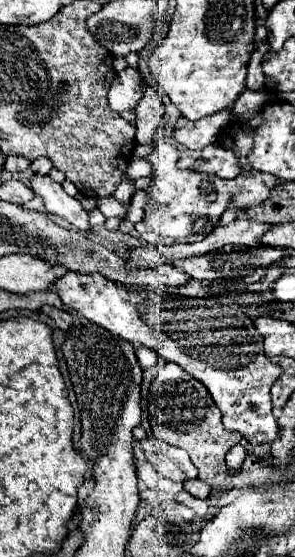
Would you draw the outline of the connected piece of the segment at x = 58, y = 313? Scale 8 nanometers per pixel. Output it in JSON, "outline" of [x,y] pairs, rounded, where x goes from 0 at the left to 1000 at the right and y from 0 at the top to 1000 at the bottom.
{"outline":[[[169,548],[142,551],[136,558],[156,562],[156,566],[169,566],[190,576],[190,587],[210,591],[210,594],[224,594],[244,583],[244,566],[231,558],[210,558],[210,555],[190,555],[190,551],[169,551]]]}

